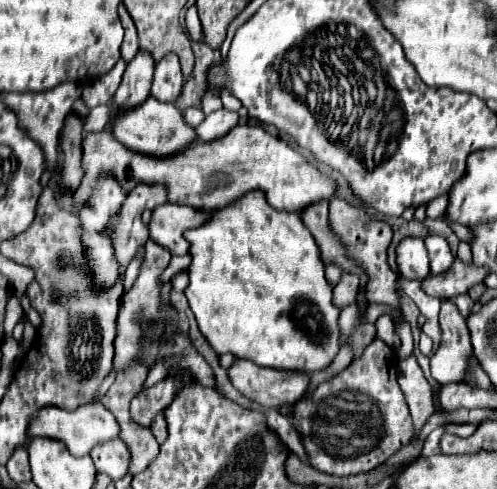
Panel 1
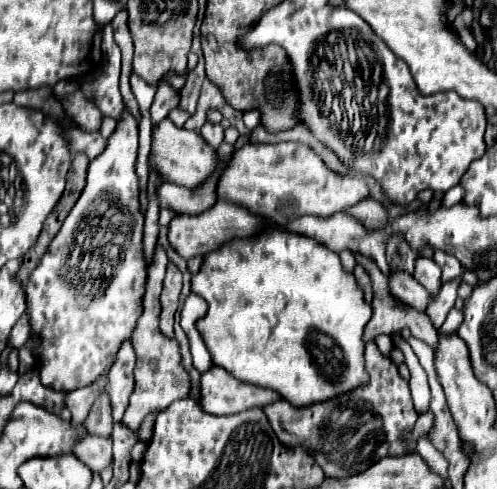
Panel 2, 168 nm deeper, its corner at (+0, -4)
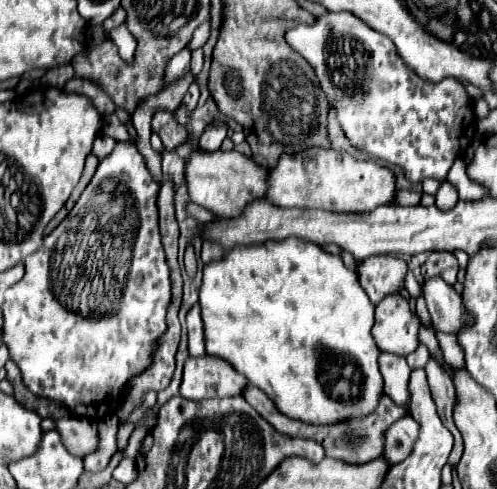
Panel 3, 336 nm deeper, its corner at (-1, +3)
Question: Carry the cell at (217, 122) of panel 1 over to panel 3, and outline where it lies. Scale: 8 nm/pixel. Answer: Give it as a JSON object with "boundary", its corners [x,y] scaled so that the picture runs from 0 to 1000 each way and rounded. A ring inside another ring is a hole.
{"boundary":[[[421,256],[408,268],[408,276],[404,276],[400,292],[396,292],[396,305],[408,305],[412,313],[429,313],[429,309],[437,309],[445,301],[445,288],[453,280],[457,280],[457,264],[449,256]]]}

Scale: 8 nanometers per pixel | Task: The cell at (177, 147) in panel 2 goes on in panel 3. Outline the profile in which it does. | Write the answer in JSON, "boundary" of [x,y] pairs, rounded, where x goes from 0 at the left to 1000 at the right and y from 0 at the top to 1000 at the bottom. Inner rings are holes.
{"boundary":[[[388,309],[376,329],[376,370],[380,370],[380,399],[384,411],[429,431],[433,440],[473,448],[489,436],[497,415],[533,407],[537,399],[537,346],[517,337],[505,321],[493,321],[485,313],[469,309],[433,309],[433,313],[408,313]]]}

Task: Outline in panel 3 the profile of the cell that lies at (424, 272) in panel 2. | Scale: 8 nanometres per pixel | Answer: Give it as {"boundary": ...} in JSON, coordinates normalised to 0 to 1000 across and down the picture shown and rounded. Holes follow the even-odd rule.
{"boundary":[[[863,571],[851,579],[851,595],[875,677],[924,685],[932,673],[956,661],[952,644],[936,632],[928,603],[920,603],[907,583],[891,579],[891,571]]]}

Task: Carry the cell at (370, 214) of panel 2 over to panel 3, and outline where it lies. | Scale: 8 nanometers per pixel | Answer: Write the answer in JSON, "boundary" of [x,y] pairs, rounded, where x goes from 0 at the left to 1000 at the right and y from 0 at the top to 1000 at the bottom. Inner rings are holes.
{"boundary":[[[803,391],[799,407],[795,407],[795,419],[839,419],[847,399],[851,395],[843,395],[843,391]]]}

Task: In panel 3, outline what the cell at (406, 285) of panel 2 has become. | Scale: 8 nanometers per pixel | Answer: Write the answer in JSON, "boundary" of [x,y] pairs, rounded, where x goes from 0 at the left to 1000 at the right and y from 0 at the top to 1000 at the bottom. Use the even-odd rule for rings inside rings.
{"boundary":[[[755,521],[718,534],[714,558],[746,620],[763,620],[775,603],[799,599],[811,587],[819,542],[787,521]]]}

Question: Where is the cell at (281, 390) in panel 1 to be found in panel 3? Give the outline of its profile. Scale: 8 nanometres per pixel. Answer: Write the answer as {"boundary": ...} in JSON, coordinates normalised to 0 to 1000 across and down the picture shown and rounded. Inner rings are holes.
{"boundary":[[[376,730],[368,751],[368,779],[360,791],[372,816],[425,816],[425,812],[469,812],[485,808],[497,775],[473,763],[465,742],[445,730]]]}

